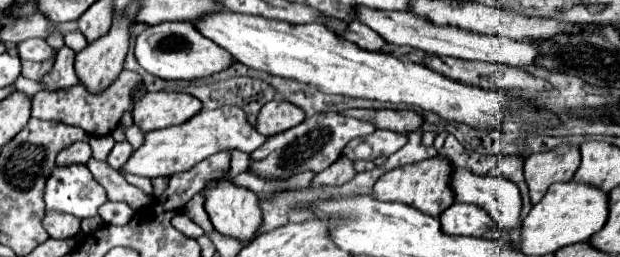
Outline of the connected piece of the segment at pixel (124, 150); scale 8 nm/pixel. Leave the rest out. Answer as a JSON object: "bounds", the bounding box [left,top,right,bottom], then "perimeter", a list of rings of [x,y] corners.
{"bounds":[109,141,133,169],"perimeter":[[[127,141],[115,143],[113,151],[109,153],[109,165],[111,165],[113,169],[121,169],[121,167],[129,161],[131,153],[133,153],[133,147],[131,147]]]}

